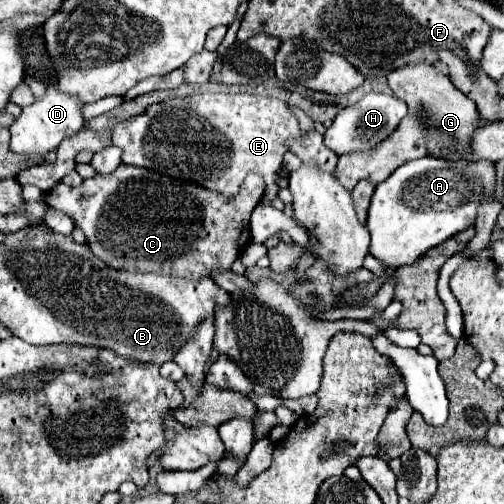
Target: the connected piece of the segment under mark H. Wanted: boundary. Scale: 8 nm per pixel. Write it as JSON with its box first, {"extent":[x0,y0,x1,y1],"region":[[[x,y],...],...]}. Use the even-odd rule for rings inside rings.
{"extent":[324,92,408,156],"region":[[[376,92],[366,94],[356,104],[340,110],[332,126],[324,132],[324,144],[338,156],[354,150],[368,150],[378,142],[382,142],[386,136],[390,136],[392,130],[398,126],[398,122],[406,116],[406,112],[408,112],[406,102],[402,102],[394,94],[376,94]]]}

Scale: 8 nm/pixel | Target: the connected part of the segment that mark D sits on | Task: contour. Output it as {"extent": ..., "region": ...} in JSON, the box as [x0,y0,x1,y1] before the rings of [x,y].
{"extent":[10,86,84,158],"region":[[[48,86],[46,92],[34,100],[34,104],[22,108],[22,114],[10,126],[10,134],[12,134],[10,148],[12,148],[12,152],[26,154],[30,158],[36,154],[38,156],[50,154],[54,150],[54,146],[58,144],[58,140],[70,138],[72,134],[76,134],[84,126],[82,108],[84,108],[84,102],[78,96],[62,94],[58,88]]]}

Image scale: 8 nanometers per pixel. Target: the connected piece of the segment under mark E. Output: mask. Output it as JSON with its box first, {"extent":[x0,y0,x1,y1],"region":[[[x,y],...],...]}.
{"extent":[112,94,308,246],"region":[[[196,94],[154,104],[144,114],[116,124],[112,142],[124,150],[124,164],[160,170],[172,178],[192,180],[216,192],[220,192],[220,188],[236,188],[236,182],[242,182],[250,170],[256,170],[266,180],[266,192],[252,216],[252,240],[262,244],[266,238],[286,232],[296,244],[308,246],[308,232],[296,224],[294,218],[286,218],[266,204],[266,200],[278,194],[274,178],[288,150],[286,140],[296,138],[298,132],[300,126],[290,104],[278,98],[254,94]]]}

